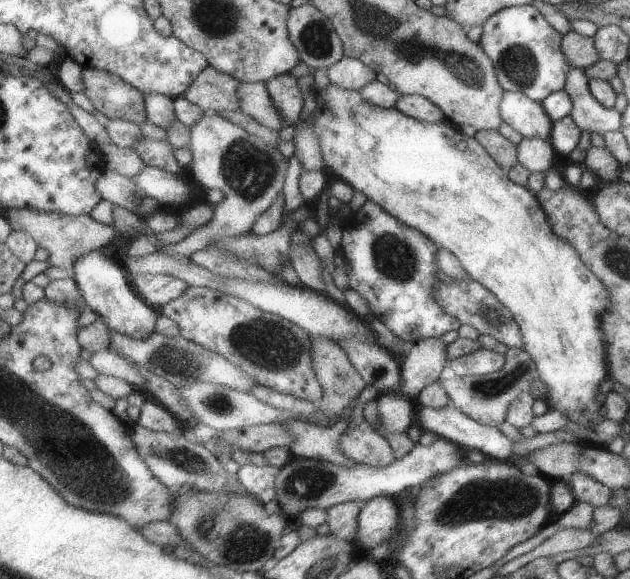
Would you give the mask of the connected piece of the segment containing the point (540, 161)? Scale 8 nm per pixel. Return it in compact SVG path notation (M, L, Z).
M522 138L516 144L517 163L524 166L529 172L544 173L551 168L554 158L554 150L548 139L538 138Z

